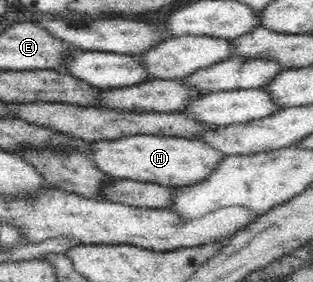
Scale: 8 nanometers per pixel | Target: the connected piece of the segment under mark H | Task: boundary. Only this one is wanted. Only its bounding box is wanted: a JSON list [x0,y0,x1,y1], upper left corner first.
[88,135,226,189]

